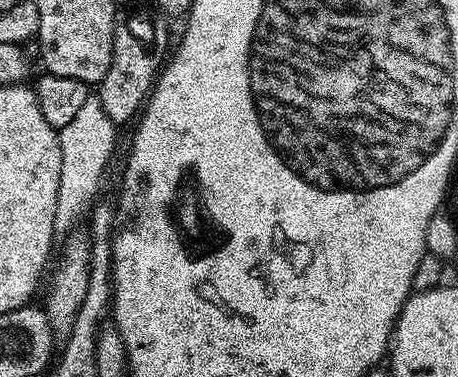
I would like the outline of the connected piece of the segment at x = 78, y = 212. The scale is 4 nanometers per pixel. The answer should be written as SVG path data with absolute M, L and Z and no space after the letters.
M91 96L67 125L59 131L61 139L61 171L59 172L59 200L55 204L55 231L58 235L73 230L90 213L101 177L109 166L109 157L117 146L118 123L107 116L100 97Z

